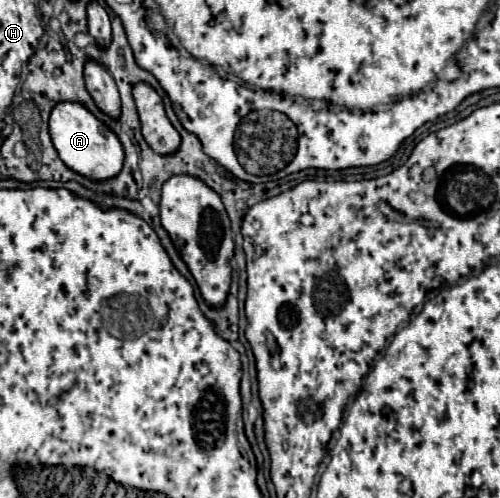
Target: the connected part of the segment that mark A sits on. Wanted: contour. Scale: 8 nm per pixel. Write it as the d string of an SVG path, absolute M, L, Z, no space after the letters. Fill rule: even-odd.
M77 101L57 103L49 117L49 133L63 163L93 181L111 179L123 167L123 145L117 133L113 133L103 121L99 121L83 103Z

